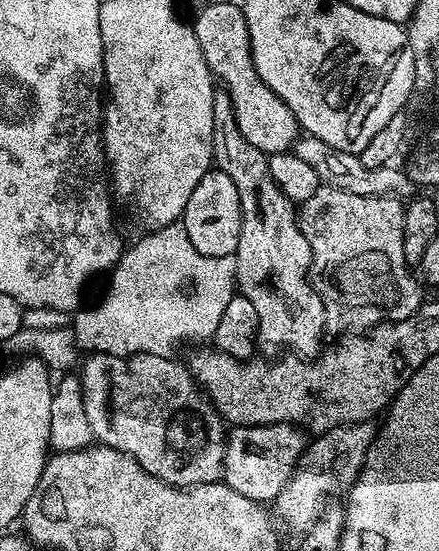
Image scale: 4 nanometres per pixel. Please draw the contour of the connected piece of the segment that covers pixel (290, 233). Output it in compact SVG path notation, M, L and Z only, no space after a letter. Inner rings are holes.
M225 91L216 92L213 99L213 147L215 148L215 155L213 158L214 164L225 175L229 175L229 179L233 179L233 184L237 186L237 195L241 199L241 235L237 243L237 251L234 253L235 259L235 284L238 292L245 298L249 299L249 303L253 303L254 309L257 311L257 319L259 320L259 336L257 338L257 345L260 350L264 349L264 354L279 355L286 351L288 354L304 359L315 359L320 356L321 348L319 344L323 341L323 333L325 334L325 322L323 319L323 304L317 295L317 291L311 286L310 271L311 271L311 248L309 247L309 239L305 239L305 235L299 226L299 219L297 216L296 202L290 201L286 195L281 191L281 187L277 187L277 183L271 174L271 163L268 154L261 152L257 147L253 147L253 143L249 143L249 139L245 139L245 135L241 135L241 131L237 127L237 119L233 111L233 103L231 96Z

